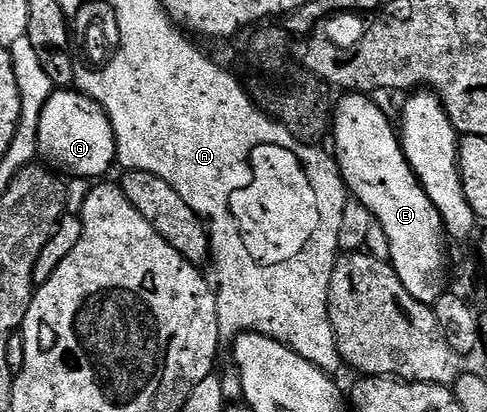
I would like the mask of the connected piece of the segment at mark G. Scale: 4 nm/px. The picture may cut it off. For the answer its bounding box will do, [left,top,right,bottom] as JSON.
[37,89,117,181]

